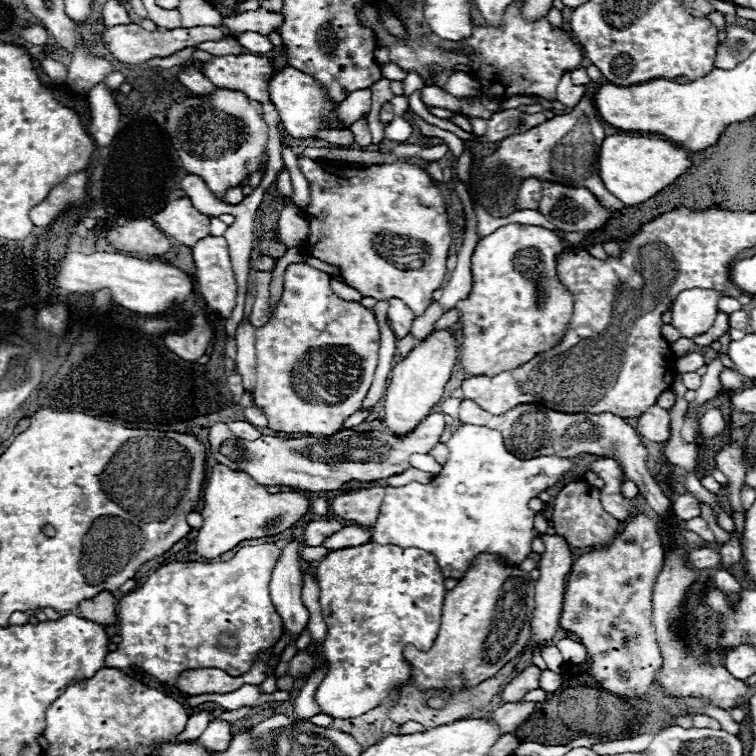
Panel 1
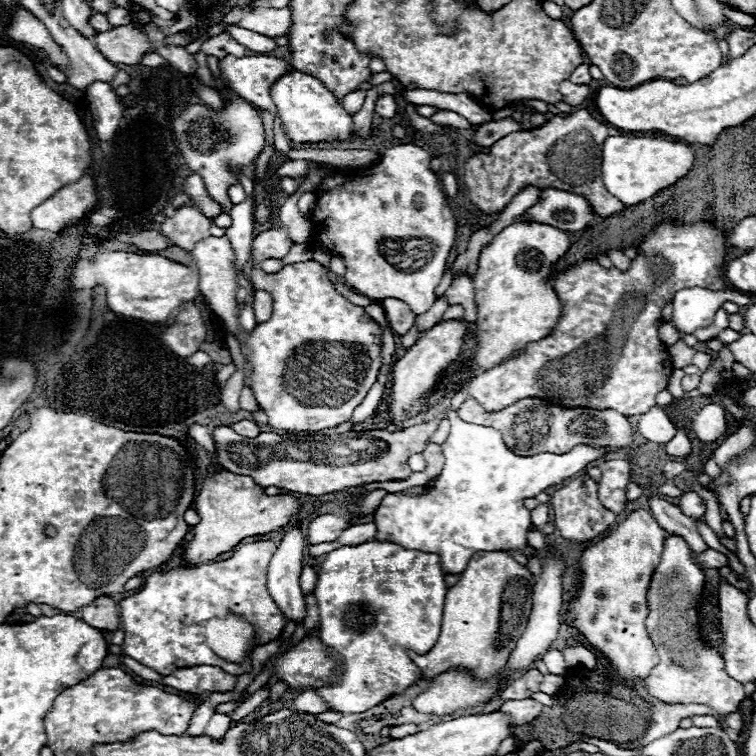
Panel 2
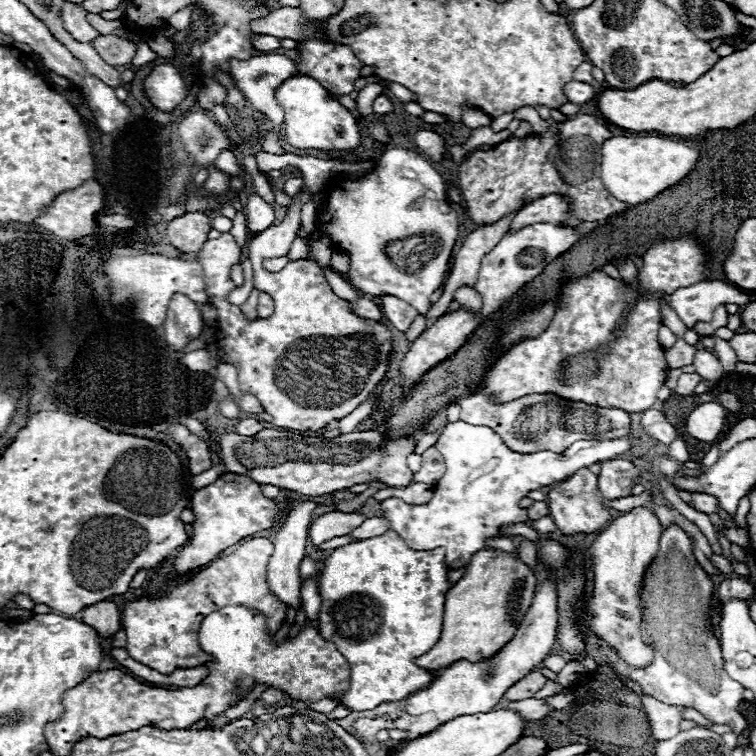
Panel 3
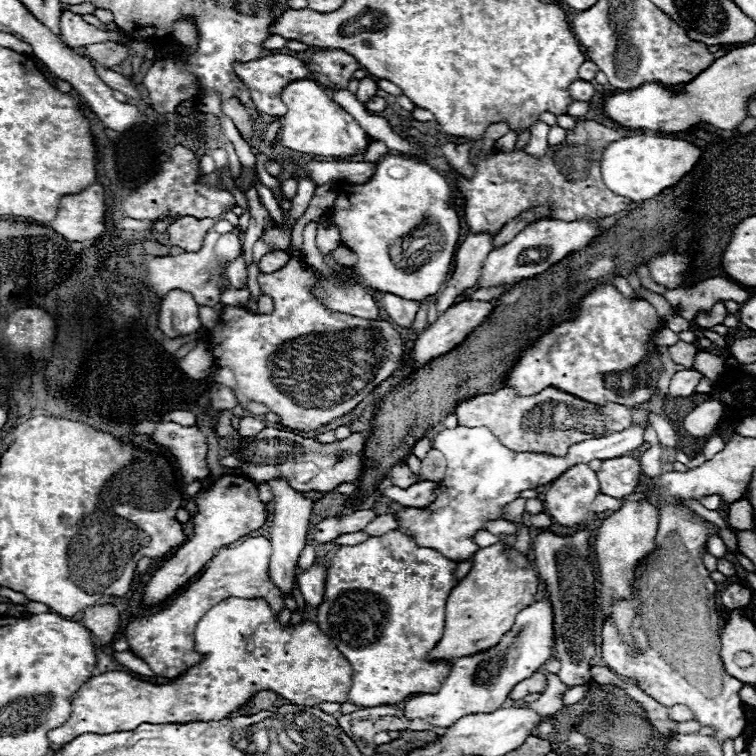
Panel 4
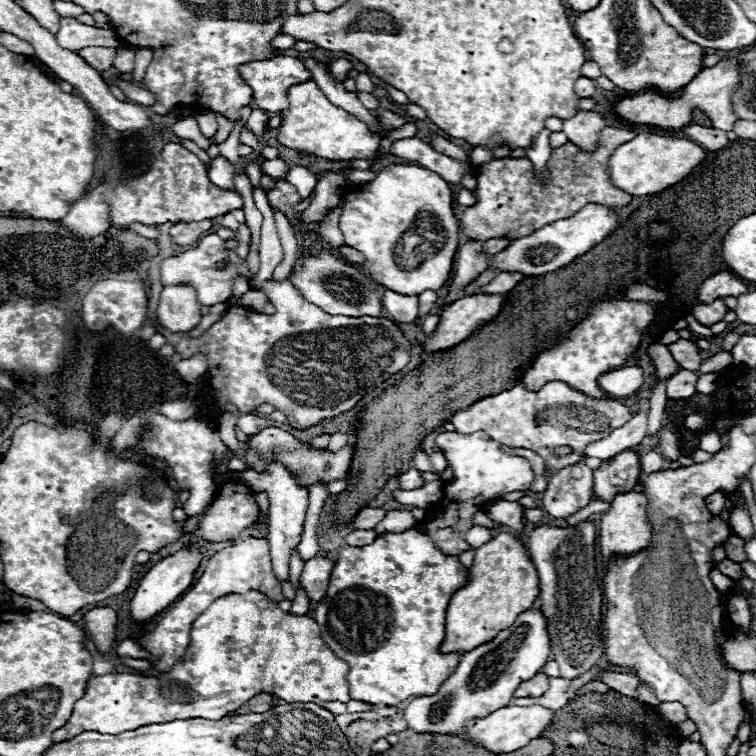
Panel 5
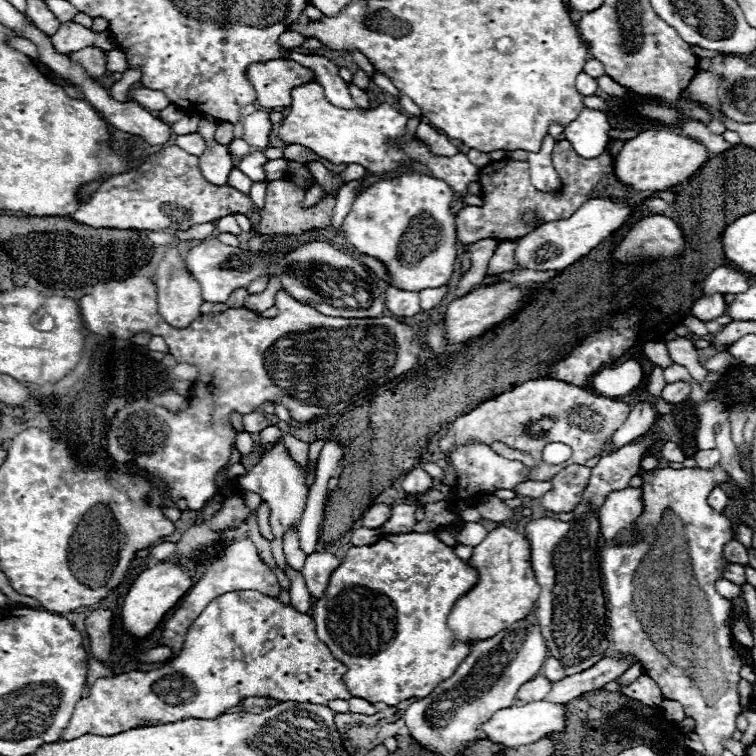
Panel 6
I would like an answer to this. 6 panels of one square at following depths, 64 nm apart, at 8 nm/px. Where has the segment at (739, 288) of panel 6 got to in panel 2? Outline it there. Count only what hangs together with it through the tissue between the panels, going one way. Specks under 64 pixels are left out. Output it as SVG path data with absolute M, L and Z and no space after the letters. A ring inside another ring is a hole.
M700 286L682 288L672 298L672 310L674 310L672 320L680 330L692 334L696 328L712 324L716 310L722 308L722 304L728 300L738 306L750 304L750 298L734 288L728 290L710 290Z

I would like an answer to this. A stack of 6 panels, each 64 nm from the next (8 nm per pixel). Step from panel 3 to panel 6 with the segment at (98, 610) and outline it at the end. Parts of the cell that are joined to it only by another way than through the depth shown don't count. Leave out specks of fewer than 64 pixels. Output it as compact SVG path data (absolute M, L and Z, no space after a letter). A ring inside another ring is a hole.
M96 610L86 618L86 632L90 638L90 654L98 662L106 662L110 658L112 648L112 612L110 610Z

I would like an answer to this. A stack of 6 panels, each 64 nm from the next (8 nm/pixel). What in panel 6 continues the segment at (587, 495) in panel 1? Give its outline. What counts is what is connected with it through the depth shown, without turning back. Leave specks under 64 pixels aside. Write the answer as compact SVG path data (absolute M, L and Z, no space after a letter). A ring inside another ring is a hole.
M572 464L564 468L550 480L552 490L540 498L542 506L552 512L570 512L582 500L582 492L588 484L588 478L590 468L586 466Z

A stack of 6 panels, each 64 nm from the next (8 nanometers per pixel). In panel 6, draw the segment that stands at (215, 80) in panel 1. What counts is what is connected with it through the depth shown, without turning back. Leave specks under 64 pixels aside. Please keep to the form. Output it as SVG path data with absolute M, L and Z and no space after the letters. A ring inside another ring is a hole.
M282 58L268 60L266 64L252 64L246 74L256 88L258 106L266 110L286 108L292 102L292 90L296 86L316 80L312 70L300 66L298 62Z

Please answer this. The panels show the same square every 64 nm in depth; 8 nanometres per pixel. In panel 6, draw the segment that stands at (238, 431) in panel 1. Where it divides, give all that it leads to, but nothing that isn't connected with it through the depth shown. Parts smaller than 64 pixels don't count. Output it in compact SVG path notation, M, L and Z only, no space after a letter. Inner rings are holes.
M254 410L250 414L244 414L242 422L244 422L246 432L250 432L250 434L260 432L260 430L264 430L268 426L268 418L266 418L266 414L262 410Z

